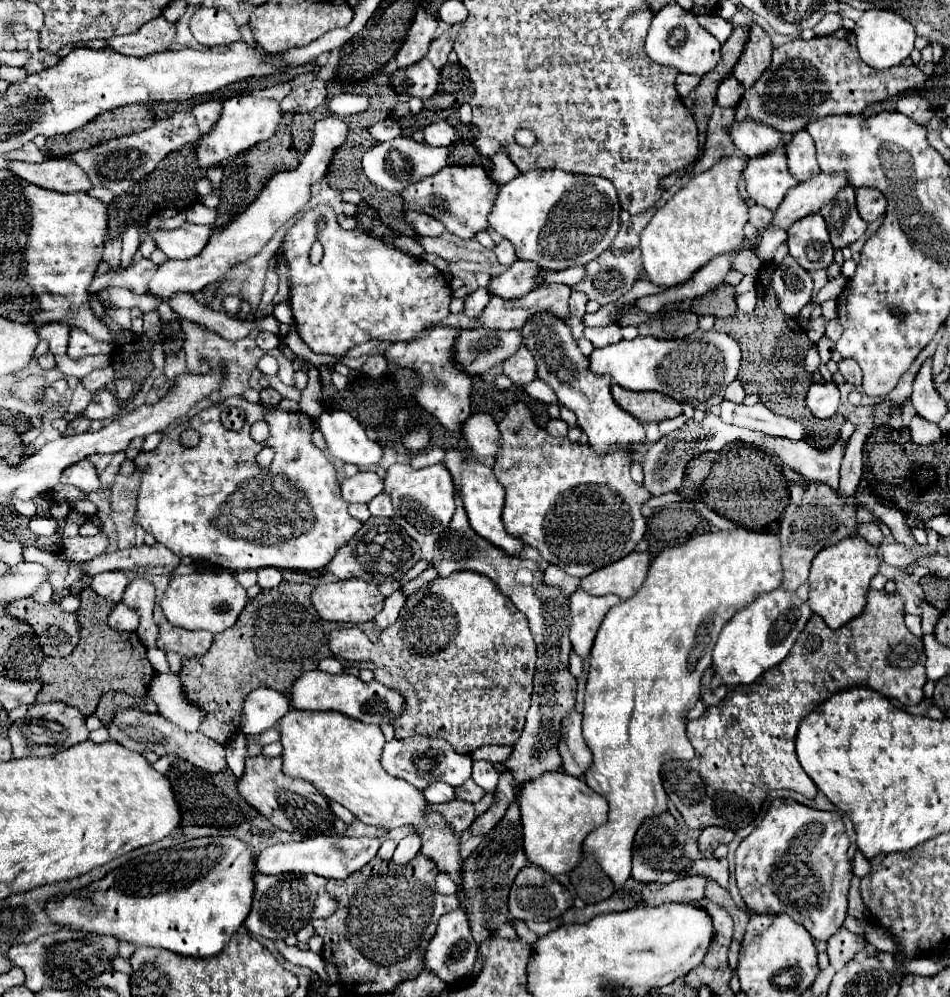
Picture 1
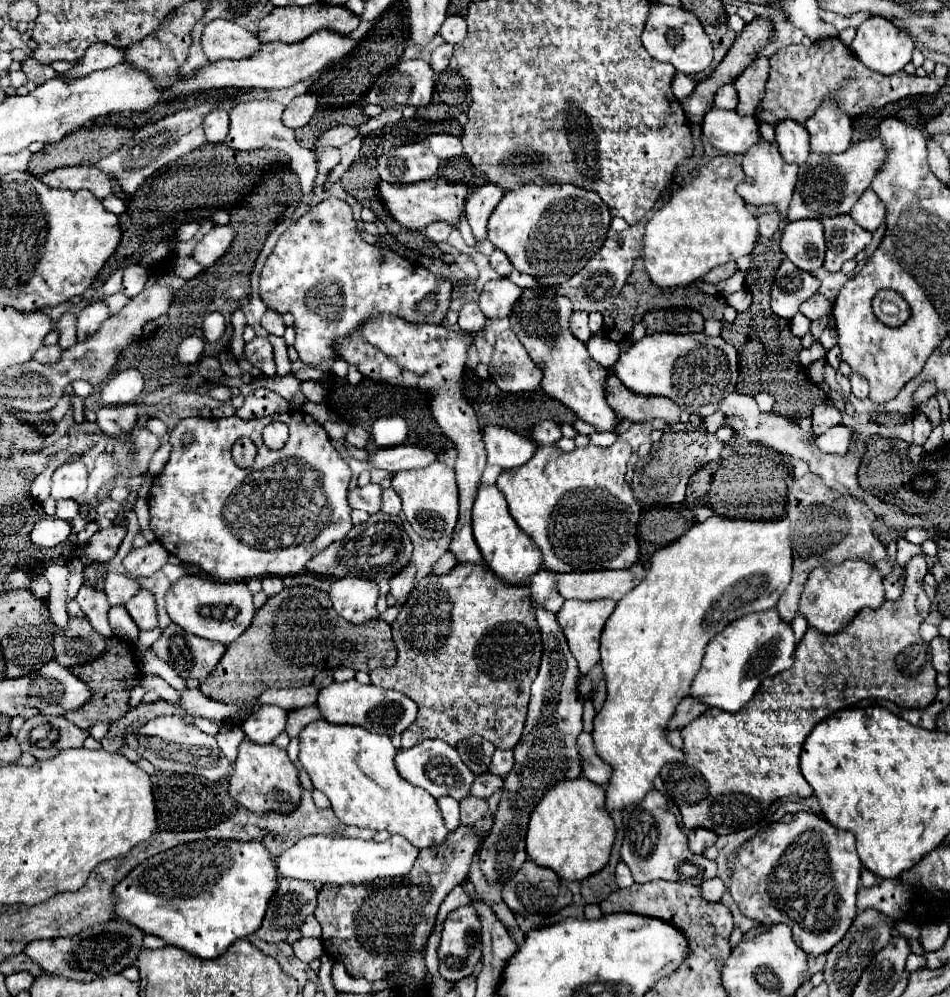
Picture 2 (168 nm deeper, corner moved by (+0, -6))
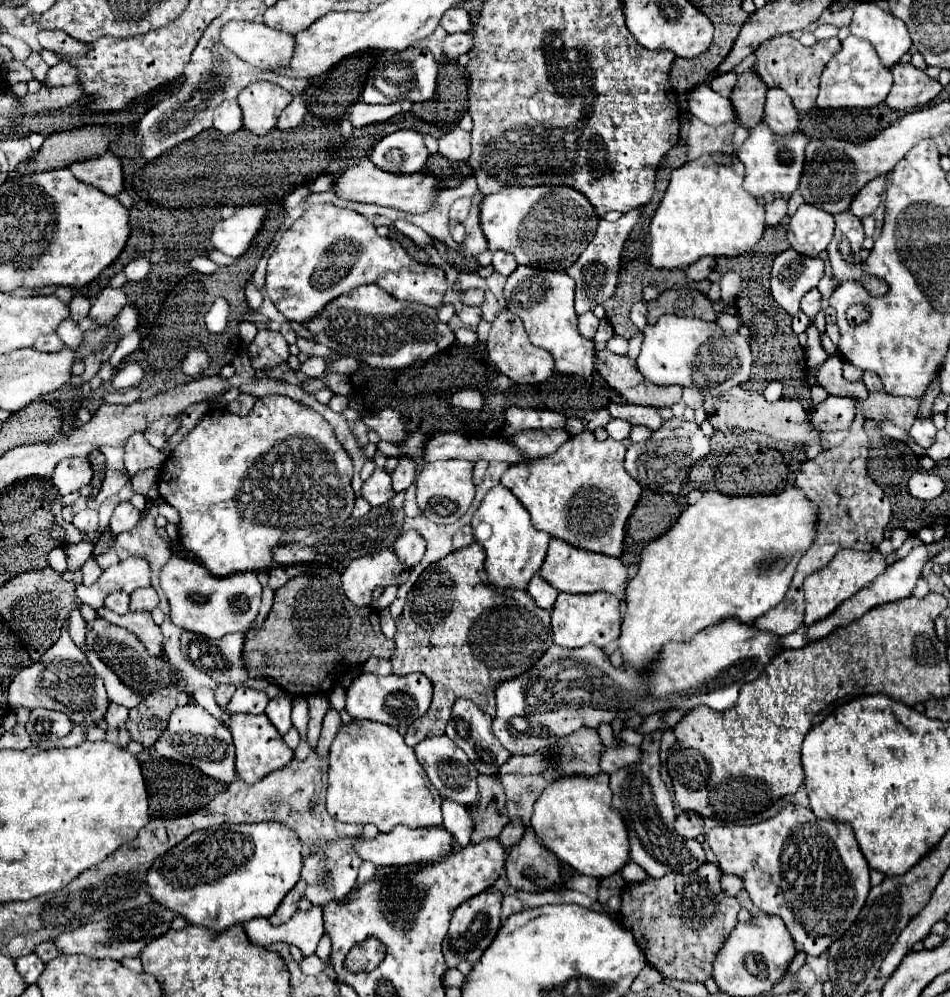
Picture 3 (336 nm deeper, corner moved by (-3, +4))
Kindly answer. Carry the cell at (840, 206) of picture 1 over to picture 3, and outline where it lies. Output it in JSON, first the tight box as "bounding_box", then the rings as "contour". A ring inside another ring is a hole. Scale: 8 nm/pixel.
{"bounding_box":[827,211,887,295],"contour":[[[851,211],[835,215],[835,233],[827,247],[829,261],[833,267],[833,277],[839,283],[859,281],[871,295],[885,295],[887,287],[881,279],[865,275],[861,259],[861,243],[865,239],[863,225]]]}

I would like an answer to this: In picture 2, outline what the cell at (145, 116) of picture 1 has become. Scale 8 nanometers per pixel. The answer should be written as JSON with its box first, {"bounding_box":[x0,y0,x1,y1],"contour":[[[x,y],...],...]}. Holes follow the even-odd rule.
{"bounding_box":[28,125,134,175],"contour":[[[96,125],[90,129],[78,129],[70,135],[66,135],[66,139],[62,139],[62,143],[46,145],[40,153],[32,155],[28,171],[32,175],[42,175],[46,171],[52,171],[58,167],[68,167],[68,165],[94,165],[94,163],[98,163],[98,159],[110,155],[112,151],[116,151],[118,147],[128,143],[132,137],[134,137],[134,131],[124,129],[124,127],[114,127],[114,125],[100,125],[100,127]]]}

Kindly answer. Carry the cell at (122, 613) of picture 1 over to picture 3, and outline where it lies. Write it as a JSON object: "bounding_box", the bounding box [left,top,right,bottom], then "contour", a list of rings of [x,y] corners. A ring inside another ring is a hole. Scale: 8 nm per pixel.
{"bounding_box":[105,591,129,615],"contour":[[[115,591],[111,593],[107,599],[105,599],[105,607],[119,613],[119,615],[125,615],[129,611],[129,595],[127,593],[121,593],[121,591]]]}

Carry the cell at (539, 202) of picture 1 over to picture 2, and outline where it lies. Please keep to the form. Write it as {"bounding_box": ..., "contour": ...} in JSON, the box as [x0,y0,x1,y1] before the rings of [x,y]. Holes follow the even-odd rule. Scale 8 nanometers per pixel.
{"bounding_box":[488,185,610,285],"contour":[[[522,185],[508,191],[488,221],[488,239],[502,249],[514,269],[540,279],[542,285],[560,285],[576,275],[598,253],[610,229],[610,209],[594,191],[576,185]]]}

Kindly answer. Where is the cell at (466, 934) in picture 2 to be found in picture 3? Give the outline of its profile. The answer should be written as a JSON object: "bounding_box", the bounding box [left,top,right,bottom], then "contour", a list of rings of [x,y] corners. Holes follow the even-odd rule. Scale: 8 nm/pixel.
{"bounding_box":[443,887,503,967],"contour":[[[493,887],[487,889],[485,893],[479,893],[477,897],[471,897],[469,901],[465,901],[463,905],[457,907],[457,911],[451,917],[451,925],[449,925],[449,933],[445,937],[445,945],[443,945],[443,955],[449,967],[457,967],[461,961],[469,961],[475,963],[481,953],[493,943],[499,927],[501,927],[501,899],[503,895]]]}

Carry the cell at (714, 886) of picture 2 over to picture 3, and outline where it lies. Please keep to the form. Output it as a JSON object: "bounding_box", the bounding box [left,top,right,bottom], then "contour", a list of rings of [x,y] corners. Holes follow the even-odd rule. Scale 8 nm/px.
{"bounding_box":[721,875,743,895],"contour":[[[723,875],[721,879],[721,887],[725,889],[725,893],[729,895],[737,895],[743,889],[743,881],[737,875]]]}

